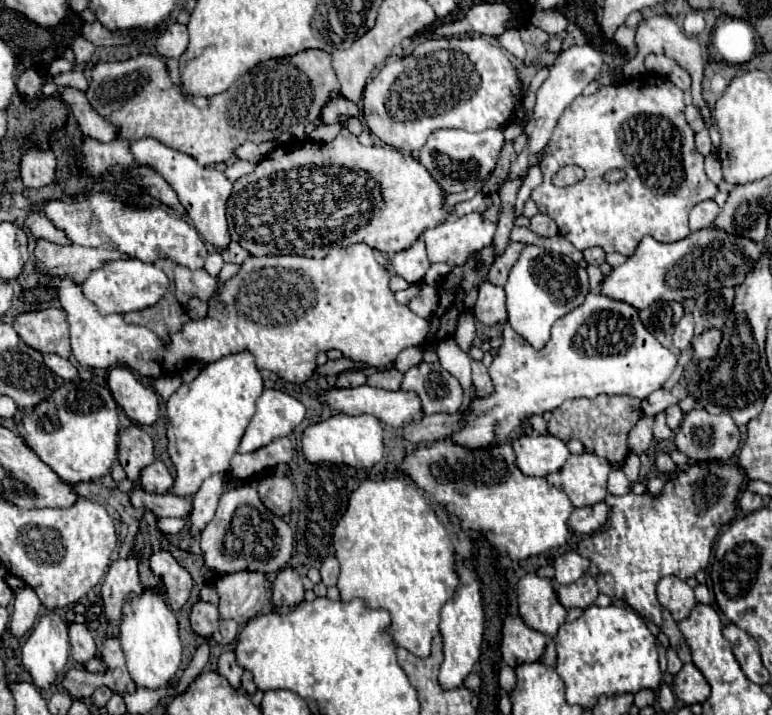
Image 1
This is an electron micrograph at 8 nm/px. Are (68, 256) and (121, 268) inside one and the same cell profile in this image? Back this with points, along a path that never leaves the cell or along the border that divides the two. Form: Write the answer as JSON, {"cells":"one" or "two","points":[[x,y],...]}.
{"cells":"two","points":[[80,284],[82,284],[88,278],[88,275],[92,274],[92,271],[99,270],[99,268],[103,266],[105,262],[127,258]]}

